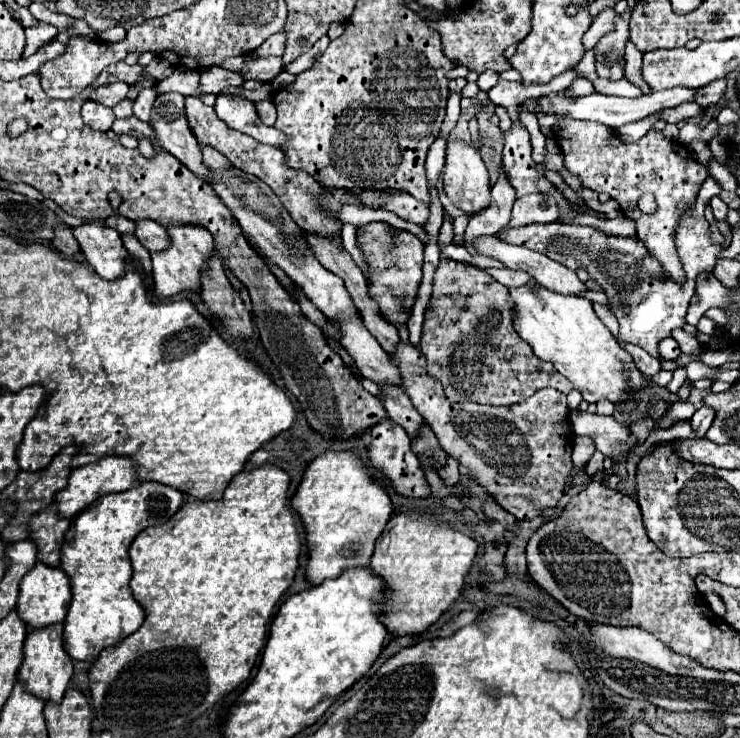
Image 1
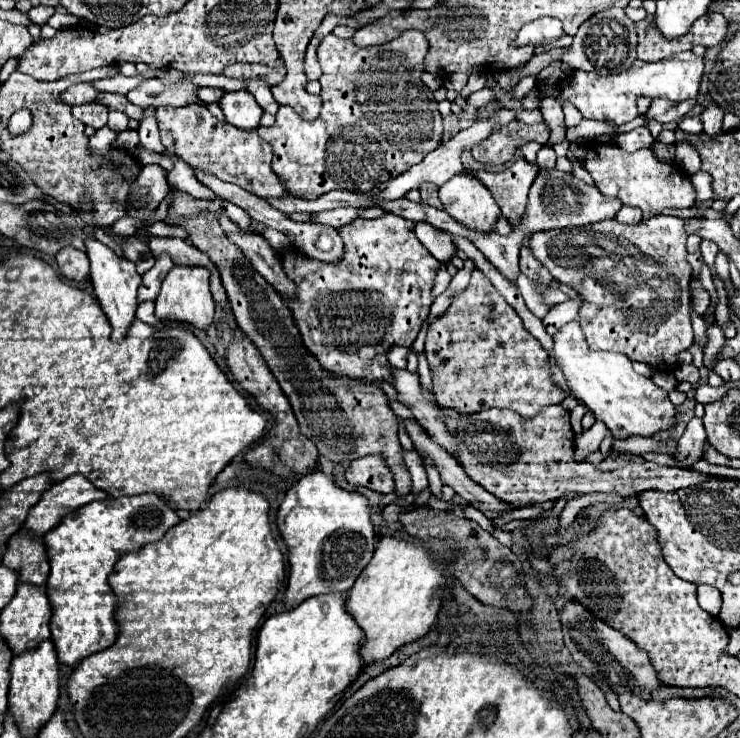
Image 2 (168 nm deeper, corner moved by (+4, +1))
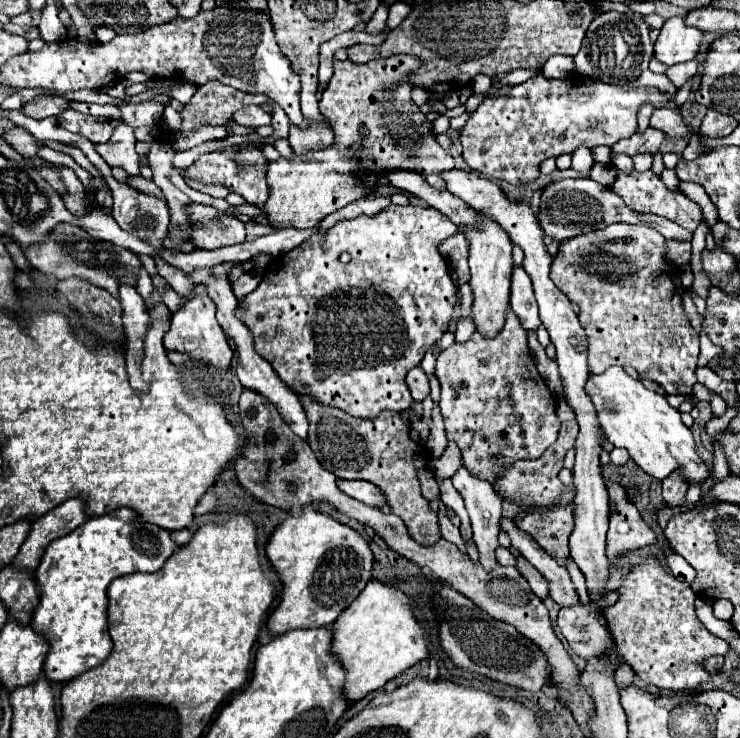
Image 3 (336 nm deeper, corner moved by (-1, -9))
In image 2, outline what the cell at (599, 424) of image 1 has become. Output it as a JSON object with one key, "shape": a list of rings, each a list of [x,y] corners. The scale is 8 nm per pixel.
{"shape":[[[613,437],[613,449],[617,451],[625,451],[625,453],[633,453],[633,455],[641,455],[641,453],[669,453],[675,455],[677,453],[677,443],[657,443],[655,439],[645,439],[645,437],[629,437],[627,441],[615,439]]]}

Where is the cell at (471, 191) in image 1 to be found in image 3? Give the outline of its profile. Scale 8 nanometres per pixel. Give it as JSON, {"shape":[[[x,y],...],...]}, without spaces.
{"shape":[[[476,211],[476,223],[470,227],[470,225],[458,225],[458,231],[466,235],[468,243],[470,243],[470,257],[468,257],[468,263],[470,263],[470,287],[472,287],[472,293],[474,293],[474,323],[476,323],[476,329],[482,331],[484,335],[494,335],[502,325],[504,325],[504,315],[506,315],[506,307],[508,307],[508,275],[512,273],[512,241],[508,237],[508,233],[490,217],[486,215],[484,211]]]}

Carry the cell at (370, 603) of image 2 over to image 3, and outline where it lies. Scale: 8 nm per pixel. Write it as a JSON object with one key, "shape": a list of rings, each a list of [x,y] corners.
{"shape":[[[372,579],[356,601],[332,623],[332,649],[346,667],[346,697],[350,701],[358,701],[370,691],[384,687],[386,681],[428,657],[424,627],[414,617],[414,609],[414,599],[394,583]]]}

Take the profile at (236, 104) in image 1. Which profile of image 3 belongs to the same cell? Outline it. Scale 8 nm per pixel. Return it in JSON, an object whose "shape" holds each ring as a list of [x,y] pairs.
{"shape":[[[246,105],[242,109],[238,109],[232,117],[238,125],[244,125],[244,127],[250,127],[250,129],[258,129],[262,125],[270,125],[270,113],[266,113],[262,107],[258,105]]]}

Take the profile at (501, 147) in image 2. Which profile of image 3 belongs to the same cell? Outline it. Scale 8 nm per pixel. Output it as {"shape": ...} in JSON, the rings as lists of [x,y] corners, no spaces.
{"shape":[[[542,75],[528,79],[512,87],[512,91],[504,97],[484,99],[480,107],[472,113],[468,123],[462,127],[462,157],[470,165],[470,169],[486,175],[488,179],[504,179],[512,185],[534,181],[540,173],[540,163],[548,157],[558,157],[562,153],[572,153],[580,145],[596,147],[596,145],[614,145],[624,137],[632,137],[638,131],[636,113],[644,103],[650,103],[654,109],[678,109],[678,103],[672,95],[660,91],[658,87],[636,87],[626,89],[620,85],[590,81],[588,85],[574,79],[546,79]]]}

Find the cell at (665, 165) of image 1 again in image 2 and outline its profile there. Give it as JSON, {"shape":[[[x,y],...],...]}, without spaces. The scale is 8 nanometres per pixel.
{"shape":[[[589,143],[585,167],[595,179],[595,185],[607,195],[607,197],[619,197],[623,205],[641,207],[645,217],[653,215],[653,209],[663,207],[693,207],[695,205],[695,189],[689,181],[689,177],[679,171],[673,163],[661,161],[655,157],[651,149],[639,149],[635,153],[623,151],[619,145],[601,145],[601,143]]]}

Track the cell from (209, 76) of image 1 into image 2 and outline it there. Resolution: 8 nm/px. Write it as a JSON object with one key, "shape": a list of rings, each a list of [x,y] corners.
{"shape":[[[147,79],[127,93],[127,99],[139,107],[183,107],[197,101],[195,85],[183,81],[165,85],[159,79]]]}

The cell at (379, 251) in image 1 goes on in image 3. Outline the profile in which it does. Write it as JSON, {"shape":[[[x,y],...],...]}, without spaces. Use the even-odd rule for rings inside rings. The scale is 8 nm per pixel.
{"shape":[[[390,205],[386,211],[372,215],[372,217],[356,217],[356,219],[348,219],[348,221],[338,221],[334,227],[330,227],[326,231],[326,239],[320,239],[320,235],[316,233],[312,239],[304,241],[300,247],[292,249],[286,255],[274,257],[272,263],[268,265],[260,285],[248,293],[244,297],[244,311],[240,311],[238,307],[238,315],[240,321],[246,323],[246,327],[250,327],[252,337],[254,337],[254,347],[256,351],[274,367],[274,371],[278,373],[278,377],[296,393],[308,393],[314,399],[340,407],[344,411],[348,411],[354,417],[376,417],[380,411],[384,409],[392,409],[392,411],[404,411],[412,405],[412,395],[406,387],[406,373],[408,369],[420,365],[424,353],[434,345],[434,341],[440,339],[442,331],[446,331],[450,317],[452,317],[452,309],[456,303],[456,287],[450,279],[448,273],[448,265],[444,261],[444,257],[436,251],[438,243],[442,239],[448,239],[456,233],[456,225],[452,221],[448,221],[446,215],[442,215],[440,211],[436,211],[434,207],[414,207],[414,205],[406,205],[406,207],[398,207],[398,205]],[[340,253],[350,253],[350,261],[342,263],[338,257]]]}

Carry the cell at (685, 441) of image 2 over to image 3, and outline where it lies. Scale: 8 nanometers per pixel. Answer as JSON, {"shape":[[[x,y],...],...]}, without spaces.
{"shape":[[[676,469],[668,479],[662,481],[662,495],[664,495],[664,503],[668,505],[682,505],[684,497],[688,491],[688,481],[684,477],[684,469]]]}

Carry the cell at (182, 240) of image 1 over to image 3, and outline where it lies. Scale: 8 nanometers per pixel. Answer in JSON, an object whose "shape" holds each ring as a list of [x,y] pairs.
{"shape":[[[196,285],[192,295],[184,295],[180,309],[172,313],[172,323],[170,329],[164,335],[164,347],[166,349],[176,349],[180,353],[188,353],[192,359],[200,359],[208,365],[214,365],[218,369],[228,369],[232,361],[232,349],[228,345],[228,339],[222,331],[222,327],[216,321],[214,315],[214,301],[208,297],[206,287]]]}

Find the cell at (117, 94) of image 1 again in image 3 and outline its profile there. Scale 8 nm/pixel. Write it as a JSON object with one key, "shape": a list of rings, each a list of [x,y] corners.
{"shape":[[[48,95],[48,97],[38,97],[30,103],[26,103],[22,107],[22,111],[28,115],[28,117],[34,117],[34,119],[46,119],[50,115],[60,115],[62,111],[70,109],[70,99],[66,97],[60,97],[60,95]]]}

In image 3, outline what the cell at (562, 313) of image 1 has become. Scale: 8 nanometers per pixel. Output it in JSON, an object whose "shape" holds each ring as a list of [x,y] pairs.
{"shape":[[[618,365],[608,367],[602,375],[590,373],[584,389],[596,407],[604,437],[614,447],[628,449],[636,465],[642,467],[648,475],[656,479],[664,479],[674,469],[682,467],[690,483],[704,481],[710,477],[710,469],[702,463],[702,459],[694,449],[692,431],[680,421],[680,411],[670,407],[664,395],[646,389],[642,381],[632,379]]]}

